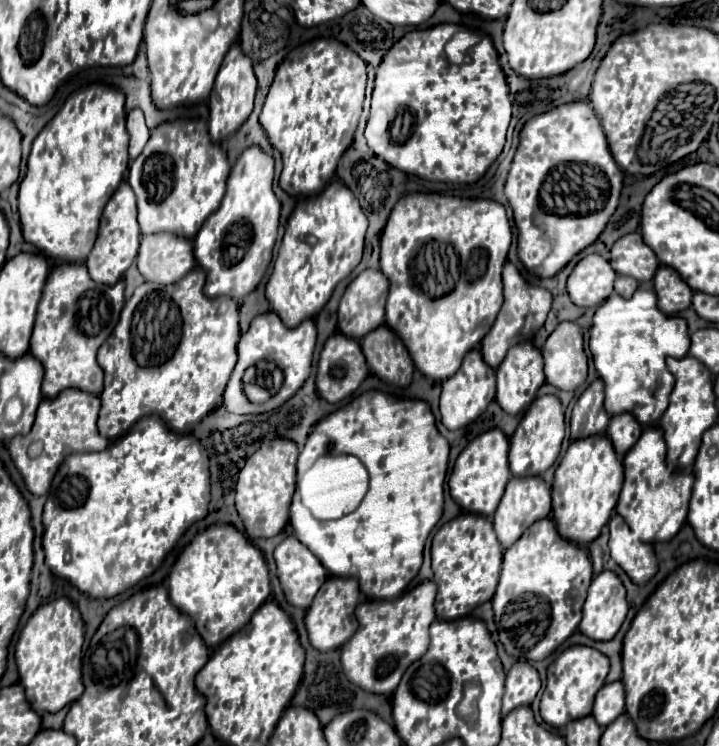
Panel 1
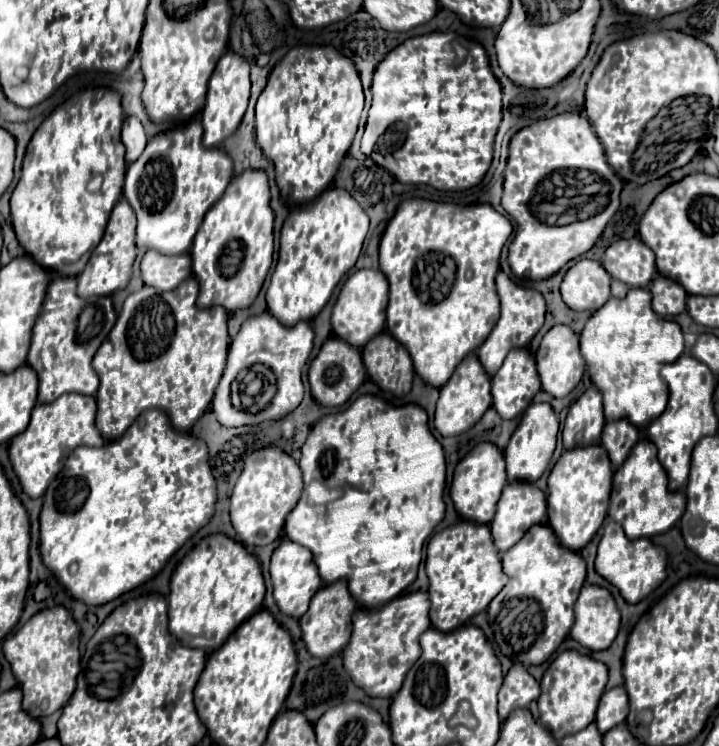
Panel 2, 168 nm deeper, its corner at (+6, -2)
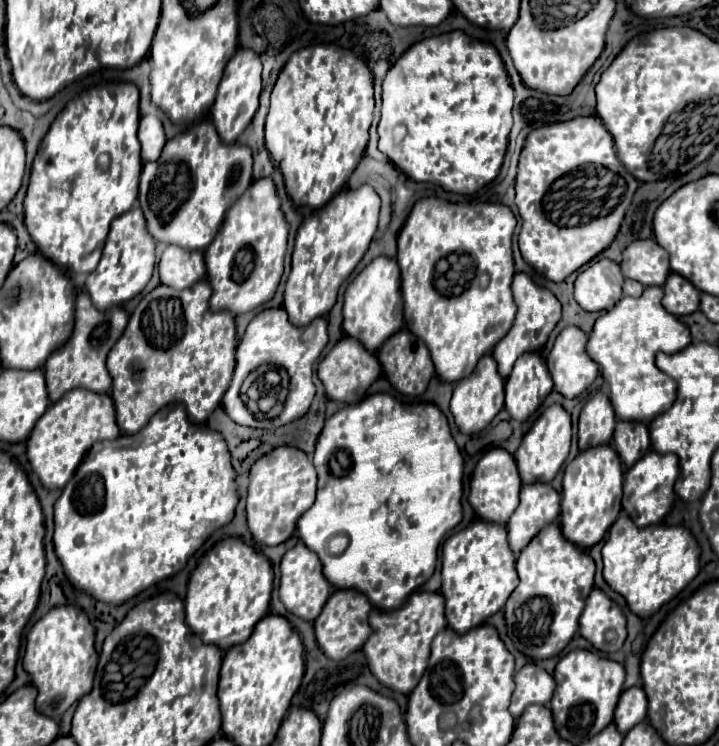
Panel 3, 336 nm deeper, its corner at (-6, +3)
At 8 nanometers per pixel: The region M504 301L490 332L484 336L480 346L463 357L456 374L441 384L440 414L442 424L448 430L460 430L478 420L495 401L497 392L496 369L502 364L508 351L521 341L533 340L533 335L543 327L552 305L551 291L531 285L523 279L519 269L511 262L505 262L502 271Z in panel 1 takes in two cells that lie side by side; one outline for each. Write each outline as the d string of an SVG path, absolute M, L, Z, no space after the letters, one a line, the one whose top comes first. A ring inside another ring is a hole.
M505 262L502 271L504 301L490 332L482 339L480 348L484 362L494 370L502 364L508 351L521 341L533 340L533 335L543 327L552 305L551 291L544 287L531 285L523 279L519 269L511 262Z
M480 346L463 357L462 363L456 374L441 384L440 414L442 424L448 430L460 430L468 424L478 420L486 412L490 403L495 401L497 392L496 371L484 362Z

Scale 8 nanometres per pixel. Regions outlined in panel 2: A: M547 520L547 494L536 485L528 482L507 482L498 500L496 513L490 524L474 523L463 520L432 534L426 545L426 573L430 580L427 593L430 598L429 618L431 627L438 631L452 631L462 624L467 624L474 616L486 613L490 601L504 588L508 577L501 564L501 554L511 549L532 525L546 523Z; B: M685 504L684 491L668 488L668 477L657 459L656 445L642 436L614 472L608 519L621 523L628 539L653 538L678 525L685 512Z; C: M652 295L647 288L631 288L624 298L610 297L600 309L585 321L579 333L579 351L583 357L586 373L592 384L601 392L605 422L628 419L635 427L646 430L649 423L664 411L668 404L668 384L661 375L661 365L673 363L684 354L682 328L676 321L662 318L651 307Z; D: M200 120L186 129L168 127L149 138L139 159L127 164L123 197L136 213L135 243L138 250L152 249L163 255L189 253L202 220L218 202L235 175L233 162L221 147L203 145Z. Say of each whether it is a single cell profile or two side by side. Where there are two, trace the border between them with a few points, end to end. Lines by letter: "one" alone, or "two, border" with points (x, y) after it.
A: two, border (489, 524), (492, 542), (501, 553)
B: one
C: one
D: one

